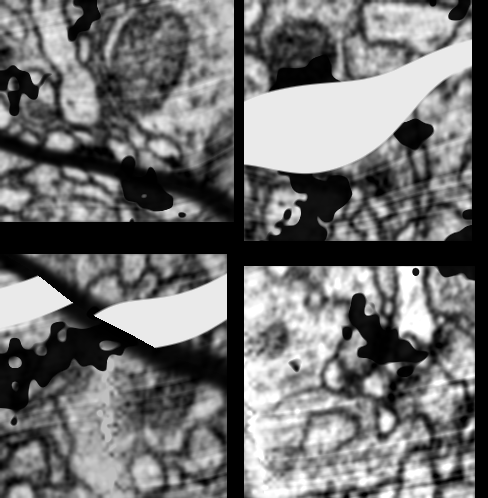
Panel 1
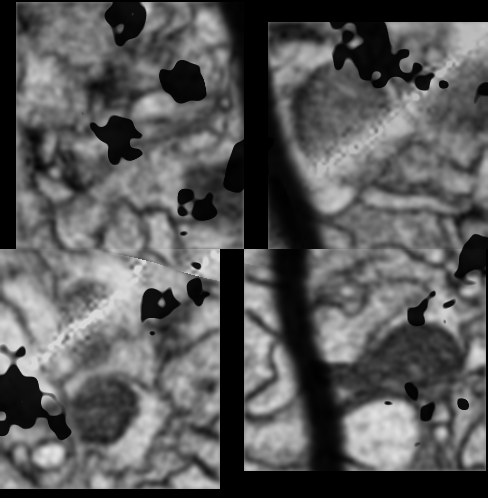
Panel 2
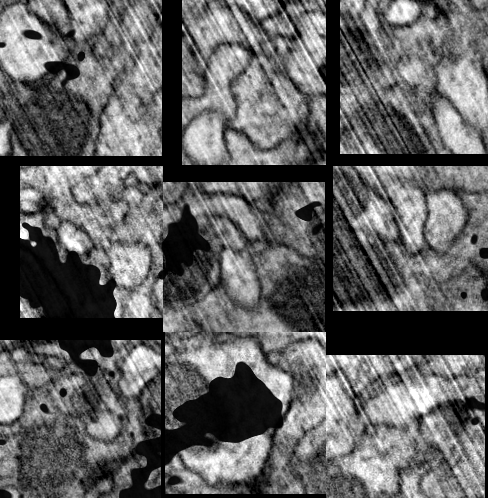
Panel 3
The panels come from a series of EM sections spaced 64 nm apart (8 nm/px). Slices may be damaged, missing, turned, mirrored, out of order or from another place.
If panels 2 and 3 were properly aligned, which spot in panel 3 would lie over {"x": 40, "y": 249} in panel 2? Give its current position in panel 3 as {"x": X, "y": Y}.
{"x": 441, "y": 188}

